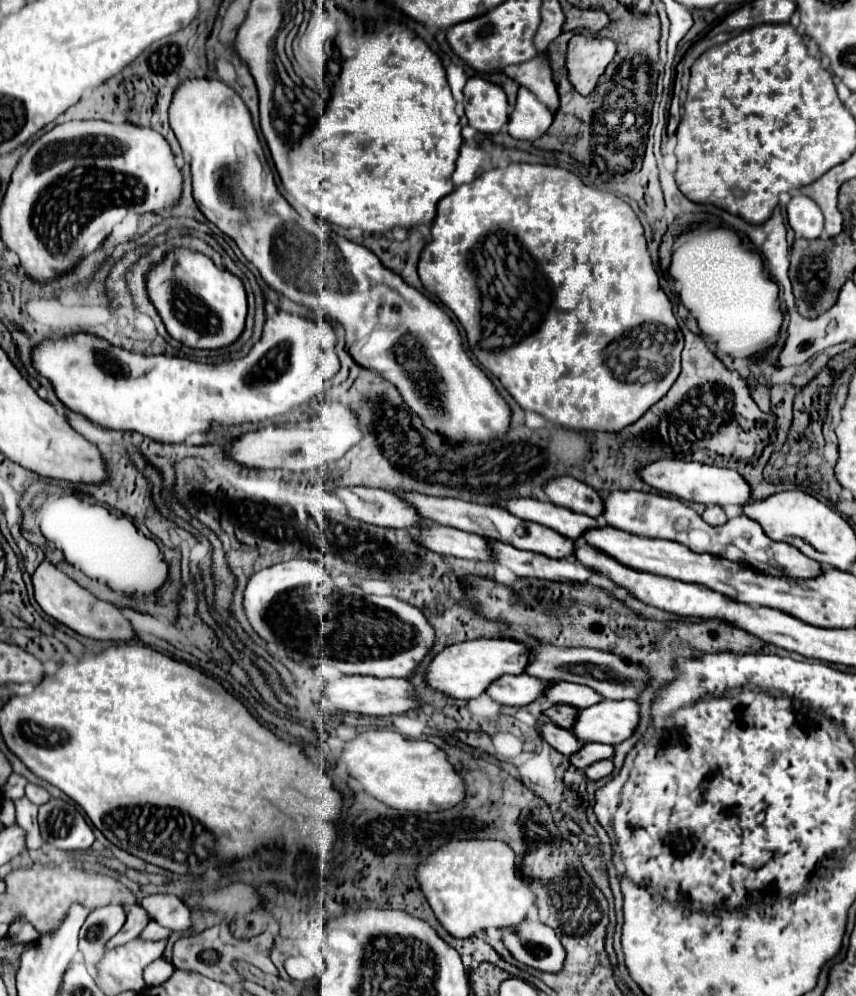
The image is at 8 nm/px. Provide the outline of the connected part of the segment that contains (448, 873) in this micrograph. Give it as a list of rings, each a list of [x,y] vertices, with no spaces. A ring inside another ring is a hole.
[[[498,839],[450,841],[414,867],[420,891],[428,899],[436,919],[454,937],[472,937],[474,929],[516,927],[536,903],[528,883],[516,873],[514,851]]]

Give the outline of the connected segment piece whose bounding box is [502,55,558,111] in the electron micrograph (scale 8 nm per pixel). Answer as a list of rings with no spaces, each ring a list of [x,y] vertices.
[[[540,55],[534,57],[532,61],[506,67],[502,73],[506,73],[518,85],[530,87],[536,93],[538,101],[548,105],[552,111],[558,109],[558,93],[556,93],[556,87],[552,83],[550,67]]]

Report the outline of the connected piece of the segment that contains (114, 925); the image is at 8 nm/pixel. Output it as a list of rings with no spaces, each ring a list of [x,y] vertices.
[[[106,905],[90,911],[80,929],[80,951],[84,953],[88,965],[96,965],[102,959],[102,947],[122,929],[124,921],[126,913],[118,905]]]

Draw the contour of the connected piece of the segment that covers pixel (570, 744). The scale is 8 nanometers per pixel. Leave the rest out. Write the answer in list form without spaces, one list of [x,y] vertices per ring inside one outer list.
[[[542,723],[538,725],[538,733],[542,737],[542,741],[546,741],[548,745],[552,745],[556,751],[560,751],[562,755],[570,755],[574,751],[578,751],[578,747],[582,747],[582,743],[578,739],[574,739],[574,735],[554,723]]]

